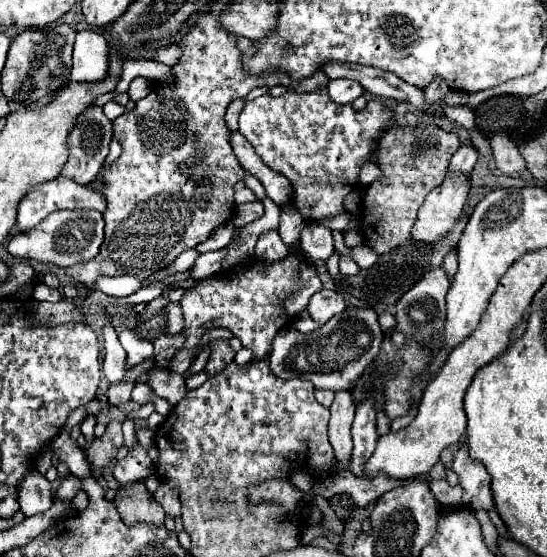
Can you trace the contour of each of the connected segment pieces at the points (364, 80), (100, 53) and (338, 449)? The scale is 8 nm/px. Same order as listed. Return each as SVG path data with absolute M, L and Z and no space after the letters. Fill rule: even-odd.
M330 61L330 67L322 67L324 73L330 79L338 77L348 77L358 81L368 93L382 97L382 99L396 99L396 101L408 101L420 111L442 111L440 105L424 105L424 91L416 89L414 85L408 85L394 73L374 69L374 67L364 67L364 65L352 65L352 63L342 63L342 61Z
M78 31L72 53L72 81L102 81L108 77L110 45L104 35L94 31Z
M336 391L336 397L330 405L330 425L328 425L328 437L334 447L336 461L348 463L352 453L352 437L350 427L354 421L354 401L350 391Z

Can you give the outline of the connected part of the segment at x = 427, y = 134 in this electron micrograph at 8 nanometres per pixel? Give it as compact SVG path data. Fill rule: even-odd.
M420 125L420 127L392 127L378 141L376 163L382 169L384 177L372 183L366 189L362 201L362 233L368 245L376 253L386 253L408 237L416 221L416 213L424 203L426 195L444 181L444 165L448 165L452 153L460 147L460 139L454 133L442 131L436 125Z

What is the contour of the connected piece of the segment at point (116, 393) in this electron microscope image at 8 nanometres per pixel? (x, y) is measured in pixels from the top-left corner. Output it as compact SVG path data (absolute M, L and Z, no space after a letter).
M116 383L116 385L110 385L108 387L108 403L114 405L114 407L120 407L124 403L130 401L130 393L132 393L132 387L134 385L126 385L126 383Z

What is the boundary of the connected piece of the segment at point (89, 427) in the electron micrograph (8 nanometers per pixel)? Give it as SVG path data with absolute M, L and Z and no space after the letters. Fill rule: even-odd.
M90 415L82 425L80 425L80 429L82 429L82 435L84 435L84 439L86 439L86 445L84 445L84 449L88 449L90 445L92 445L92 441L94 441L94 425L96 425L96 421L94 421L94 415Z

